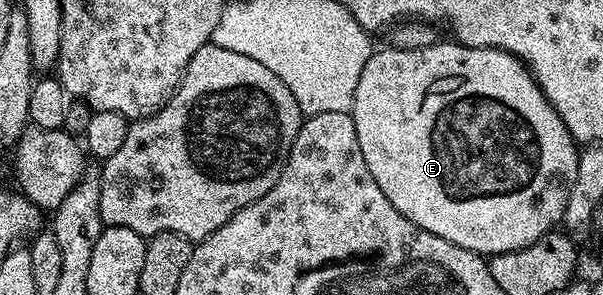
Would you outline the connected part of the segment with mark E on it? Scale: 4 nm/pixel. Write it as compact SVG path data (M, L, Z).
M453 39L439 40L423 49L396 49L385 47L371 52L368 63L364 63L364 71L360 71L360 83L356 83L352 116L356 123L356 139L360 143L360 151L364 155L364 163L368 163L368 171L372 171L372 179L380 183L380 191L388 195L388 203L400 211L424 231L432 231L432 235L440 235L440 239L448 239L448 243L456 243L460 247L470 249L474 253L493 255L504 251L516 251L520 247L528 247L536 243L545 233L555 228L554 224L562 221L568 203L568 195L576 183L578 170L579 146L571 136L560 115L542 93L542 88L534 81L529 68L517 57L513 57L503 49L481 49L460 45Z

